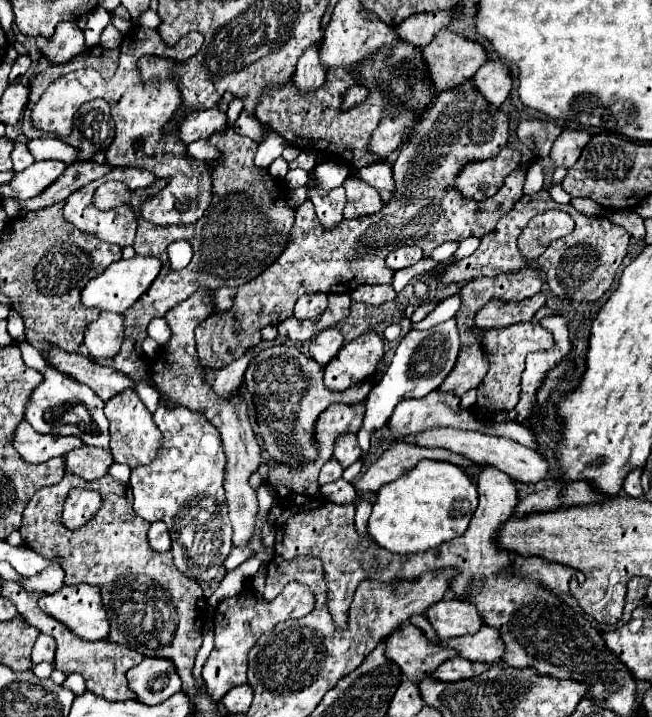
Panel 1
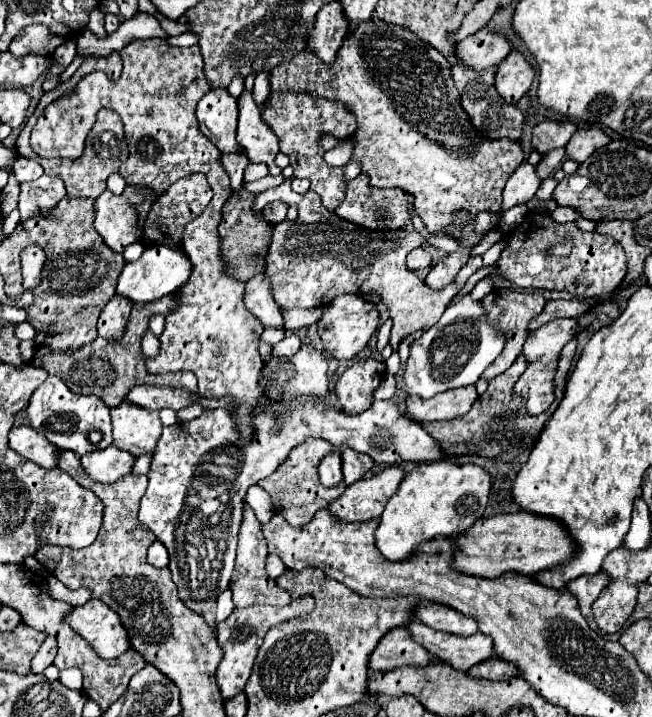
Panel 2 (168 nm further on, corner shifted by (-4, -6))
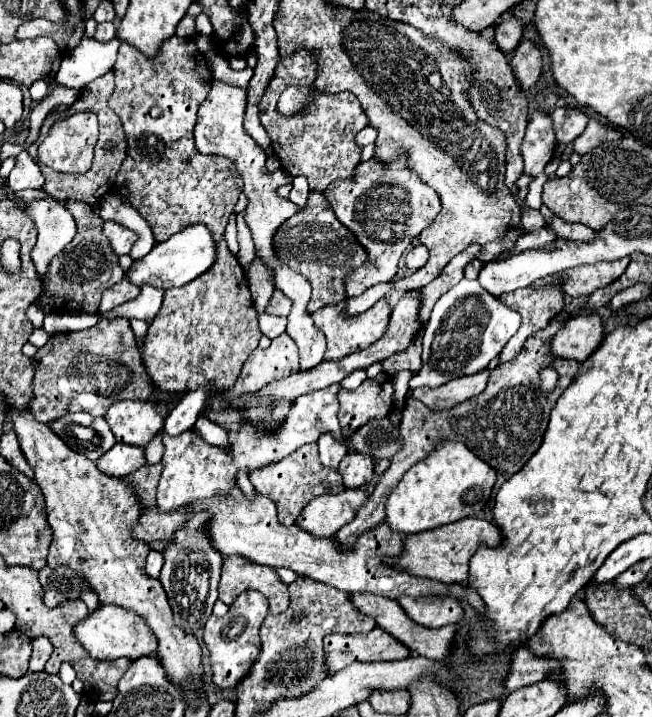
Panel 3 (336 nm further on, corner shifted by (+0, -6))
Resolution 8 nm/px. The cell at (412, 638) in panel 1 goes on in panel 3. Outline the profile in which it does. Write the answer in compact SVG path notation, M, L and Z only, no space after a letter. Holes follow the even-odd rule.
M375 627L369 633L325 637L325 663L329 673L337 673L355 661L371 663L397 661L407 657L409 649L379 627Z

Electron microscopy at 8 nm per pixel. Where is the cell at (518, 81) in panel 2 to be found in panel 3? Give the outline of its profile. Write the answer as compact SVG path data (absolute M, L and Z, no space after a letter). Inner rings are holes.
M523 39L521 45L513 51L511 55L511 69L513 69L513 75L521 81L521 87L523 89L529 89L541 75L541 67L543 67L543 59L541 59L541 51L539 47L529 41L529 39Z

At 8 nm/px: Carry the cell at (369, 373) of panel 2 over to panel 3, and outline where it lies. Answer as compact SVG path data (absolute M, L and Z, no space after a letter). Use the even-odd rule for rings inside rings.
M387 373L367 379L355 391L339 391L339 423L345 437L351 437L369 419L383 419L393 411L393 383Z

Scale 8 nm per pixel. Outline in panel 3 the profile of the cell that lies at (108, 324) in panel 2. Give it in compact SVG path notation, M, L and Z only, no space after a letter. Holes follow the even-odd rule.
M125 277L121 279L121 283L117 283L115 287L111 287L109 291L103 291L103 299L99 305L101 313L107 313L131 299L135 299L139 295L139 287L133 287Z

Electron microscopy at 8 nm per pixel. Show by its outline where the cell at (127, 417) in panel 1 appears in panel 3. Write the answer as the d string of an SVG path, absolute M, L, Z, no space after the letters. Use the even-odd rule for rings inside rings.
M121 401L105 415L119 443L145 447L163 427L163 415L151 401Z

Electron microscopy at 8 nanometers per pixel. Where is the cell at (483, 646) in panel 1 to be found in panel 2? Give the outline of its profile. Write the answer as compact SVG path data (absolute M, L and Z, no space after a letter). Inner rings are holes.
M413 619L407 627L411 629L413 639L421 643L433 657L443 659L445 663L459 671L469 671L469 667L493 655L493 641L485 633L475 633L471 637L449 635L433 631L417 619Z

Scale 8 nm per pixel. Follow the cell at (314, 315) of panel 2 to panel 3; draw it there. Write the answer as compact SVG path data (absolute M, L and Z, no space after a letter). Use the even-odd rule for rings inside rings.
M275 291L275 293L273 293L273 299L269 301L267 313L287 317L287 315L289 315L289 311L291 311L291 307L293 307L293 301L291 301L291 299L287 299L281 291Z

